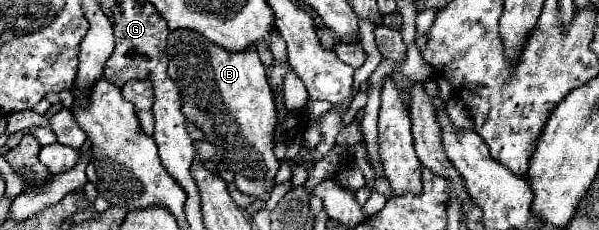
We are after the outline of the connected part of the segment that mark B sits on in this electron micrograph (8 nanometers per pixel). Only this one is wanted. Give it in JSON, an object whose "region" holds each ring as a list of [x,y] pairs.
{"region":[[[177,29],[169,33],[167,55],[169,77],[179,87],[183,115],[193,119],[207,141],[217,147],[223,165],[235,175],[237,189],[267,201],[279,169],[279,159],[273,155],[277,111],[257,51],[247,49],[233,53],[211,43],[197,31]]]}

